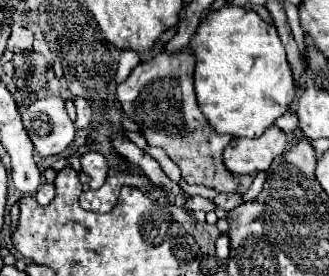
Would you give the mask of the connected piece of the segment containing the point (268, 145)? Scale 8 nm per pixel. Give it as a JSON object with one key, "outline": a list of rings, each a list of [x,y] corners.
{"outline":[[[269,126],[259,138],[233,138],[223,152],[223,164],[235,176],[267,170],[275,156],[283,154],[287,136],[277,126]]]}

